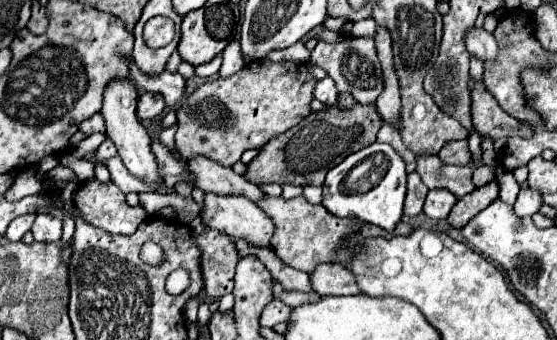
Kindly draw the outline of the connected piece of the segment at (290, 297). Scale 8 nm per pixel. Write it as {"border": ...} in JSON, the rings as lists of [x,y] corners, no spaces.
{"border":[[[274,283],[274,295],[284,301],[286,305],[290,307],[300,307],[300,305],[306,305],[306,303],[314,303],[318,301],[318,295],[316,293],[298,293],[298,291],[284,291],[278,283]]]}

